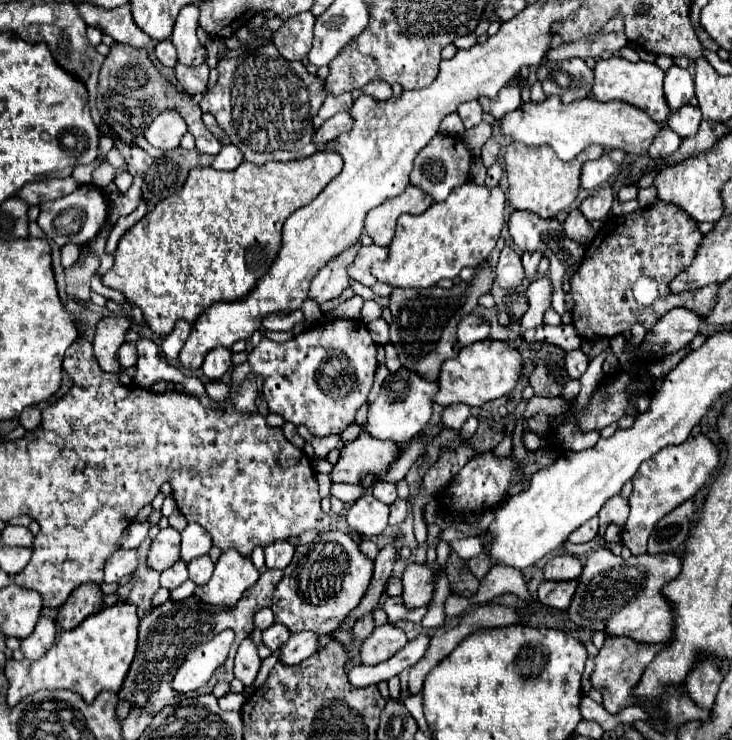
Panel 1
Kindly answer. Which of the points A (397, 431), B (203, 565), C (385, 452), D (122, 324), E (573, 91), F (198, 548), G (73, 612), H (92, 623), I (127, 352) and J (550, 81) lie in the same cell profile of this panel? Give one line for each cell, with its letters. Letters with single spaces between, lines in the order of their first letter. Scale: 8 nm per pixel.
A
B
C
D
E J
F
G
H
I

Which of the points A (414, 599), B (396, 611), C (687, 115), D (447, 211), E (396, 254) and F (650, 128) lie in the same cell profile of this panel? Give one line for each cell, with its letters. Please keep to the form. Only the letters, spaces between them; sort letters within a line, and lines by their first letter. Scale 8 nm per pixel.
A
B
C
D E
F

